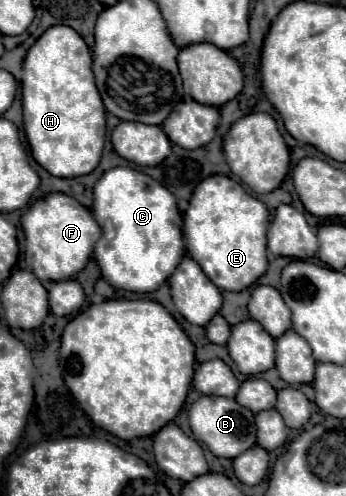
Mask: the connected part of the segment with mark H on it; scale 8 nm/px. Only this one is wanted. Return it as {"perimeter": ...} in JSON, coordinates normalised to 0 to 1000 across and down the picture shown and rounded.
{"perimeter":[[[147,52],[66,125],[66,246],[90,310],[136,347],[217,359],[280,339],[303,290],[303,214],[263,145],[263,103],[199,52]]]}

